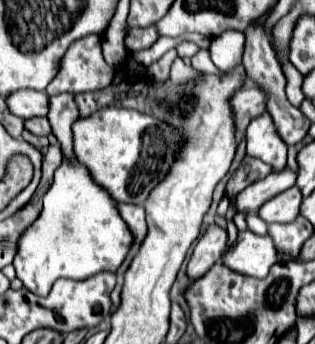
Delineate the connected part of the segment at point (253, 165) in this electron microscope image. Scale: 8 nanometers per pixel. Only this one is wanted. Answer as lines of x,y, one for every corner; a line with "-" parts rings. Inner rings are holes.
245,156
243,164
239,166
239,170
233,174
233,178
227,184
227,196
237,196
245,186
265,178
271,172
273,172
273,168
269,168
269,164
265,164
265,162
257,160
257,158

